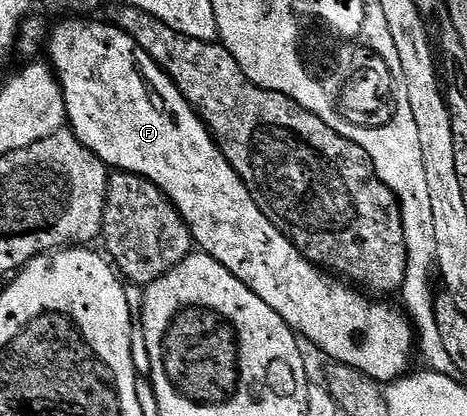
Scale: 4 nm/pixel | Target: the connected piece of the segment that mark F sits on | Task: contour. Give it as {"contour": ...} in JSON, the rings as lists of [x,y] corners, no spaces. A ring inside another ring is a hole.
{"contour":[[[99,19],[59,20],[57,22],[58,26],[56,26],[55,29],[53,26],[52,32],[48,37],[48,53],[50,49],[51,57],[49,60],[52,62],[53,68],[58,74],[58,82],[62,84],[68,128],[70,132],[76,135],[76,139],[80,139],[80,143],[84,143],[84,147],[88,147],[88,151],[95,153],[111,170],[121,171],[123,173],[135,173],[144,179],[148,179],[152,183],[156,183],[156,187],[160,187],[160,191],[164,191],[164,195],[168,195],[170,202],[178,208],[180,215],[185,219],[186,225],[190,229],[190,234],[194,237],[195,246],[197,246],[201,252],[216,258],[224,267],[228,267],[228,271],[232,271],[236,275],[236,279],[243,281],[257,297],[264,299],[264,303],[268,303],[268,307],[272,307],[272,311],[279,313],[299,338],[305,339],[305,337],[307,337],[320,352],[327,353],[327,355],[330,356],[329,360],[331,362],[347,365],[348,367],[356,367],[356,371],[364,371],[364,375],[368,375],[372,379],[383,383],[396,381],[399,377],[407,376],[408,370],[411,368],[411,366],[409,367],[410,356],[415,356],[416,353],[416,330],[414,326],[411,325],[410,318],[406,316],[405,312],[403,312],[401,308],[389,309],[389,307],[382,302],[385,300],[371,299],[365,292],[351,287],[345,280],[339,279],[337,276],[319,269],[318,266],[310,262],[308,258],[266,218],[264,211],[260,211],[260,207],[256,203],[256,199],[248,191],[244,179],[240,179],[240,175],[236,175],[236,171],[230,166],[228,159],[222,153],[222,148],[220,148],[218,142],[215,141],[214,135],[210,131],[210,126],[202,120],[201,115],[198,114],[198,110],[195,109],[194,106],[190,104],[188,98],[182,94],[182,90],[178,88],[177,83],[150,58],[148,51],[144,51],[144,47],[140,47],[140,43],[136,43],[136,39],[132,39],[132,35],[128,35],[123,29],[118,28],[118,26],[113,23],[107,23],[107,25],[105,25],[104,22],[98,20]]]}

